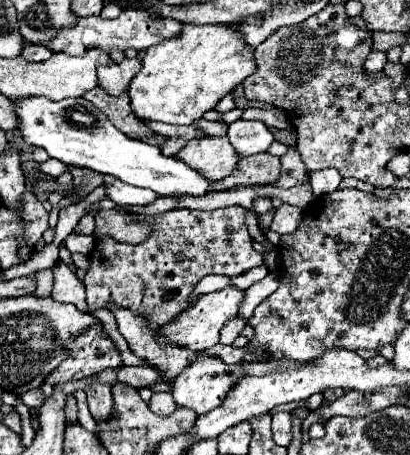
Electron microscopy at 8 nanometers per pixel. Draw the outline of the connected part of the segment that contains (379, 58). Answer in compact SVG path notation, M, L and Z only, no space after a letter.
M371 51L365 59L365 71L379 73L379 71L383 71L385 63L387 63L387 53L385 51Z

